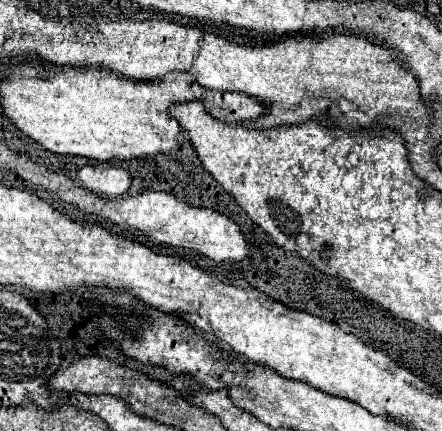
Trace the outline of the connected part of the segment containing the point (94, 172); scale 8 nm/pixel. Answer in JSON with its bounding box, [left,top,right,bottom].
[77,166,131,198]

